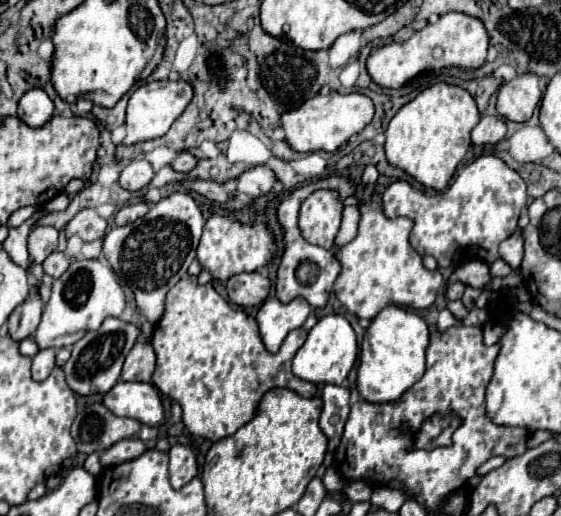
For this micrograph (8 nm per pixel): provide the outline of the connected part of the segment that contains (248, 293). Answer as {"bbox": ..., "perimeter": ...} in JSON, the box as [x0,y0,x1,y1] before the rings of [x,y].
{"bbox":[227,272,271,306],"perimeter":[[[243,272],[243,274],[237,274],[235,278],[237,278],[235,284],[233,282],[227,284],[227,294],[229,294],[229,300],[233,304],[237,304],[237,306],[257,306],[267,298],[271,282],[263,274]]]}

